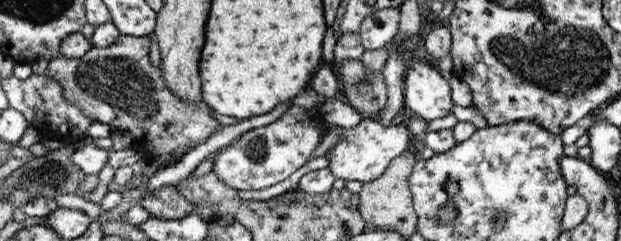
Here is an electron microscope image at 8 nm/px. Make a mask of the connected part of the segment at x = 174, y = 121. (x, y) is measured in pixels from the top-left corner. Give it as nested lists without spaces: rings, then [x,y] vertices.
[[[120,34],[116,41],[108,47],[96,47],[90,50],[87,55],[80,59],[58,57],[54,58],[48,64],[48,77],[58,81],[64,99],[72,105],[76,105],[82,110],[82,113],[92,121],[92,123],[110,124],[116,128],[116,133],[129,132],[134,140],[134,145],[143,150],[143,157],[146,154],[164,156],[166,167],[172,165],[180,159],[174,153],[186,153],[190,149],[185,149],[186,145],[195,145],[209,140],[216,135],[218,131],[224,129],[216,119],[212,117],[212,108],[205,101],[200,103],[188,103],[182,101],[165,83],[161,76],[161,71],[154,67],[150,62],[149,53],[150,45],[154,39],[154,34],[148,36],[136,37]]]

